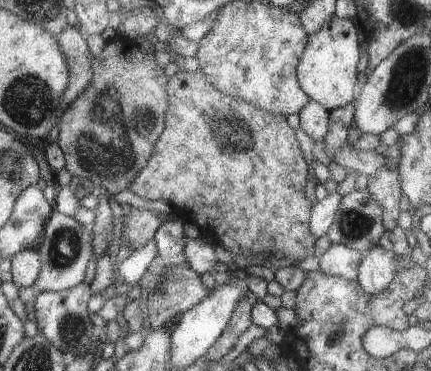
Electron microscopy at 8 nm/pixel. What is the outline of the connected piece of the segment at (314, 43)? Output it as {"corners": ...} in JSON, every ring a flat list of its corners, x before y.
{"corners":[[333,16,317,34,310,35,309,44,299,60,297,76,302,89,311,99,320,102,327,110,335,110,349,102,355,102,358,95,357,64,363,46,356,19]]}

